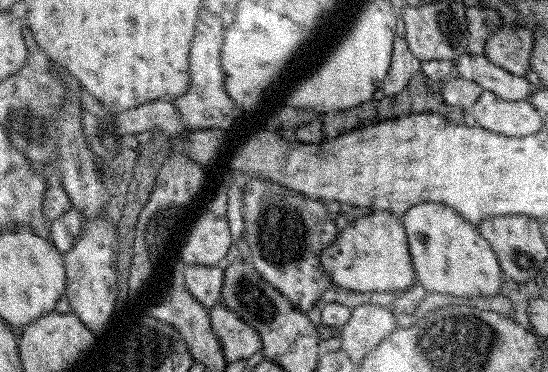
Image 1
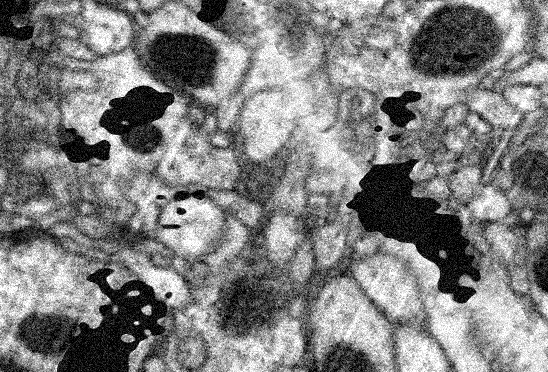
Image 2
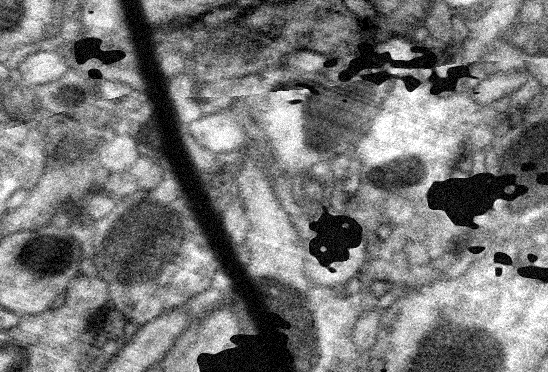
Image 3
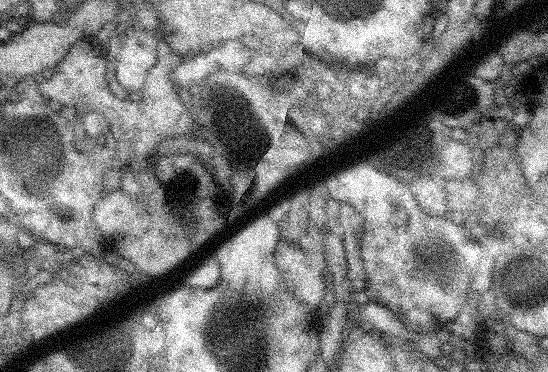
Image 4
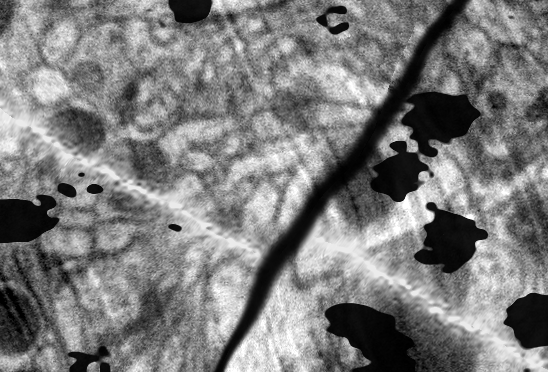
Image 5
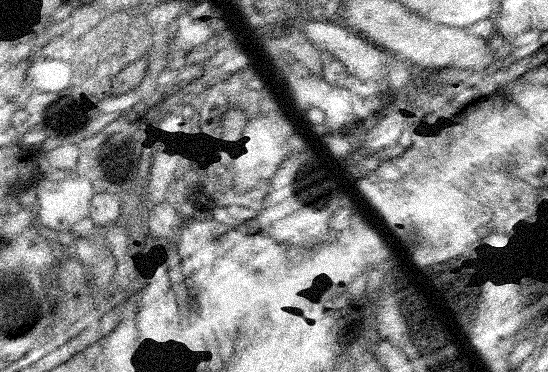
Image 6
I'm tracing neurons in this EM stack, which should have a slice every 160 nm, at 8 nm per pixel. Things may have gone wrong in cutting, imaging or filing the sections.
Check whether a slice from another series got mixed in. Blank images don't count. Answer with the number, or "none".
1

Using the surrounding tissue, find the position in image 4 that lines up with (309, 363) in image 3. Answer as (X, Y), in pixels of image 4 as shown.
(202, 350)

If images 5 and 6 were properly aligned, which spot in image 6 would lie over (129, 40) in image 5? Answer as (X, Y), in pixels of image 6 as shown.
(145, 24)

